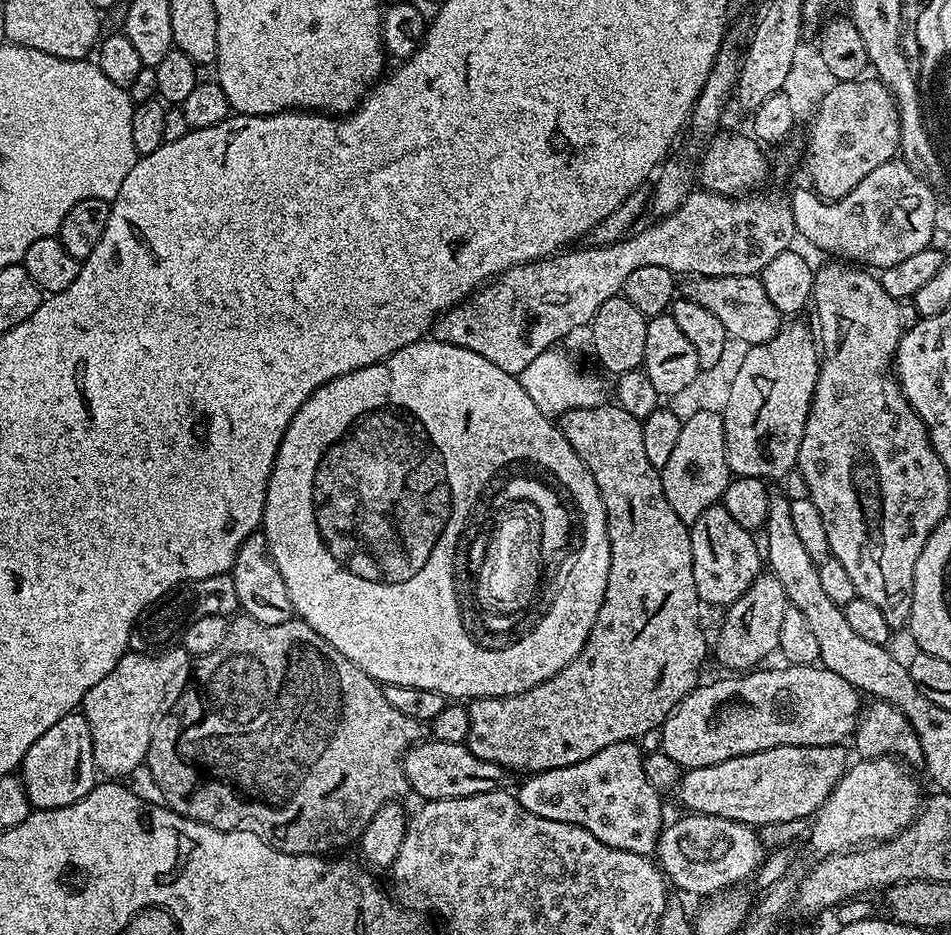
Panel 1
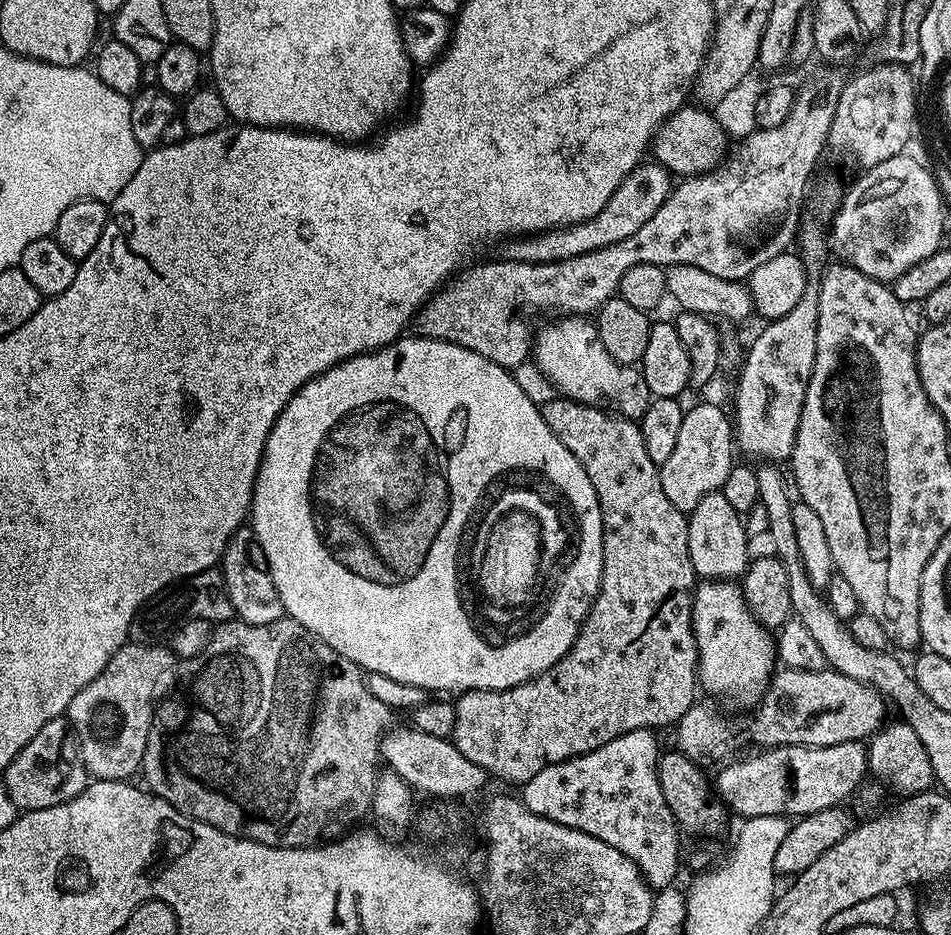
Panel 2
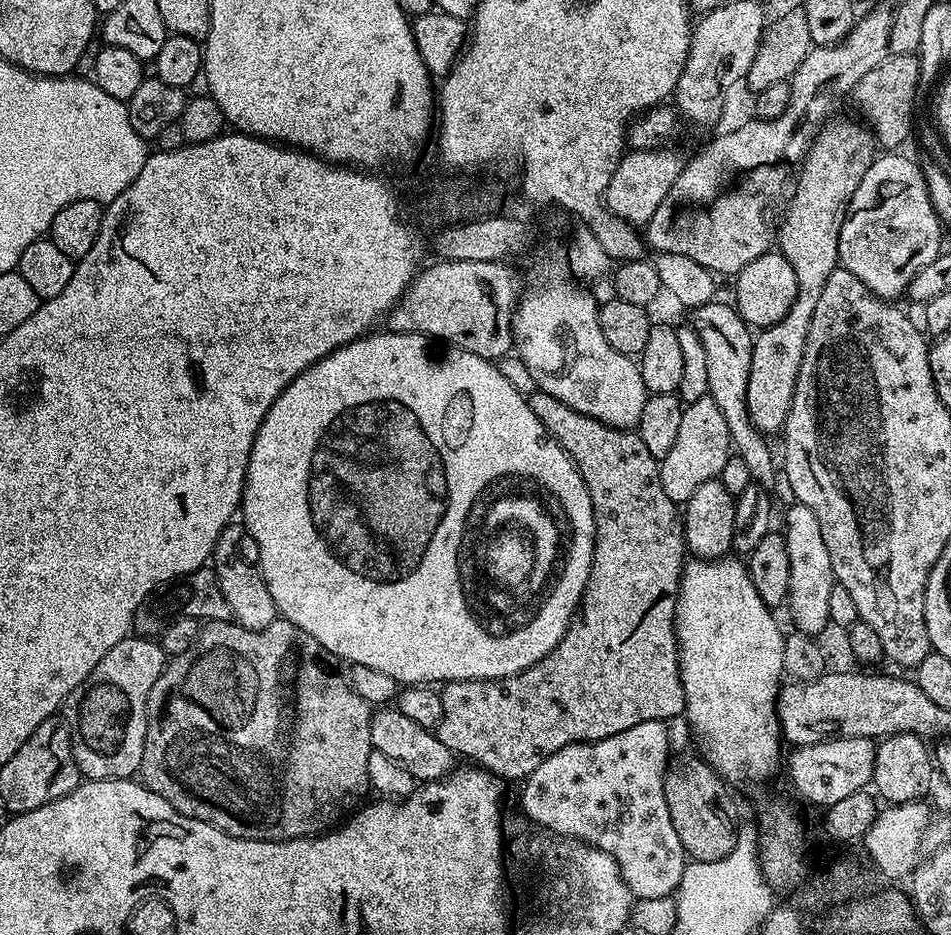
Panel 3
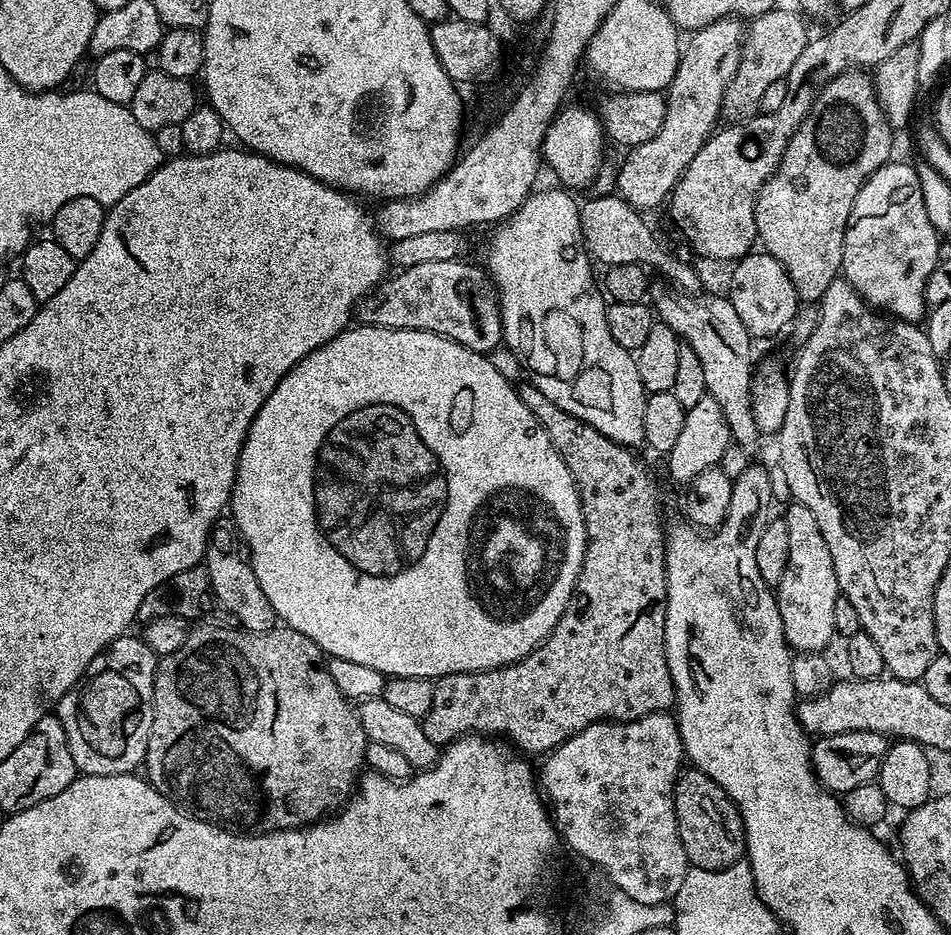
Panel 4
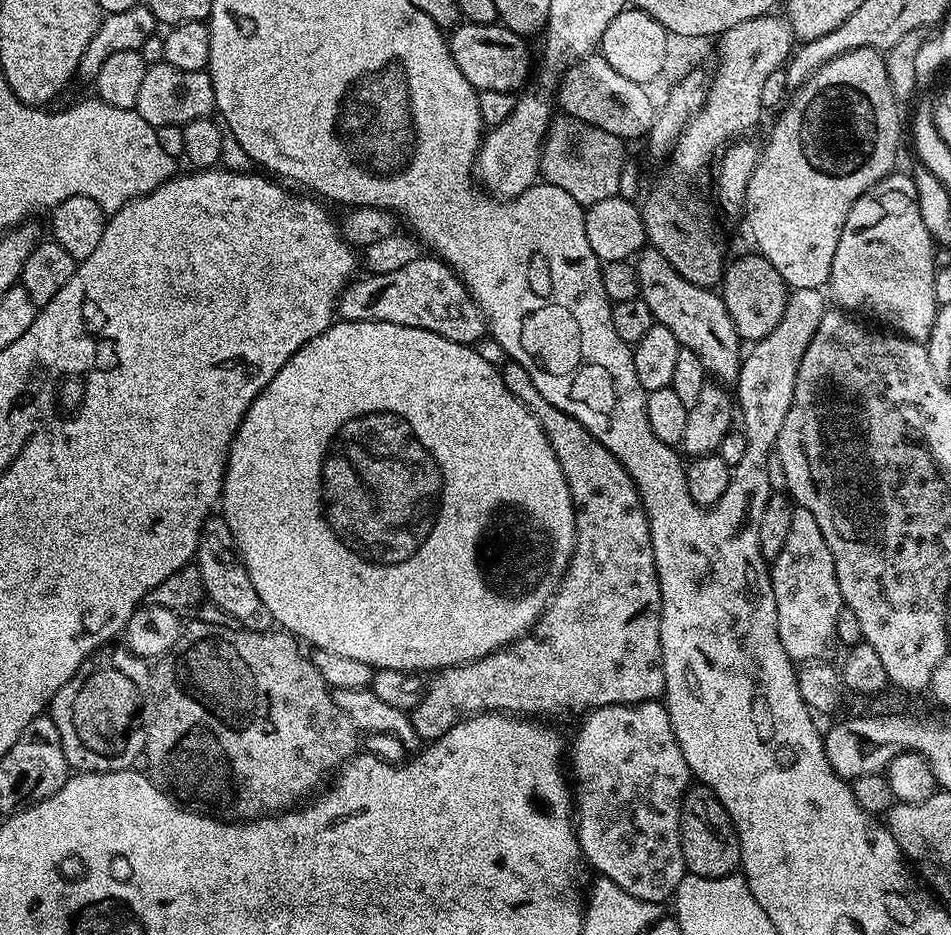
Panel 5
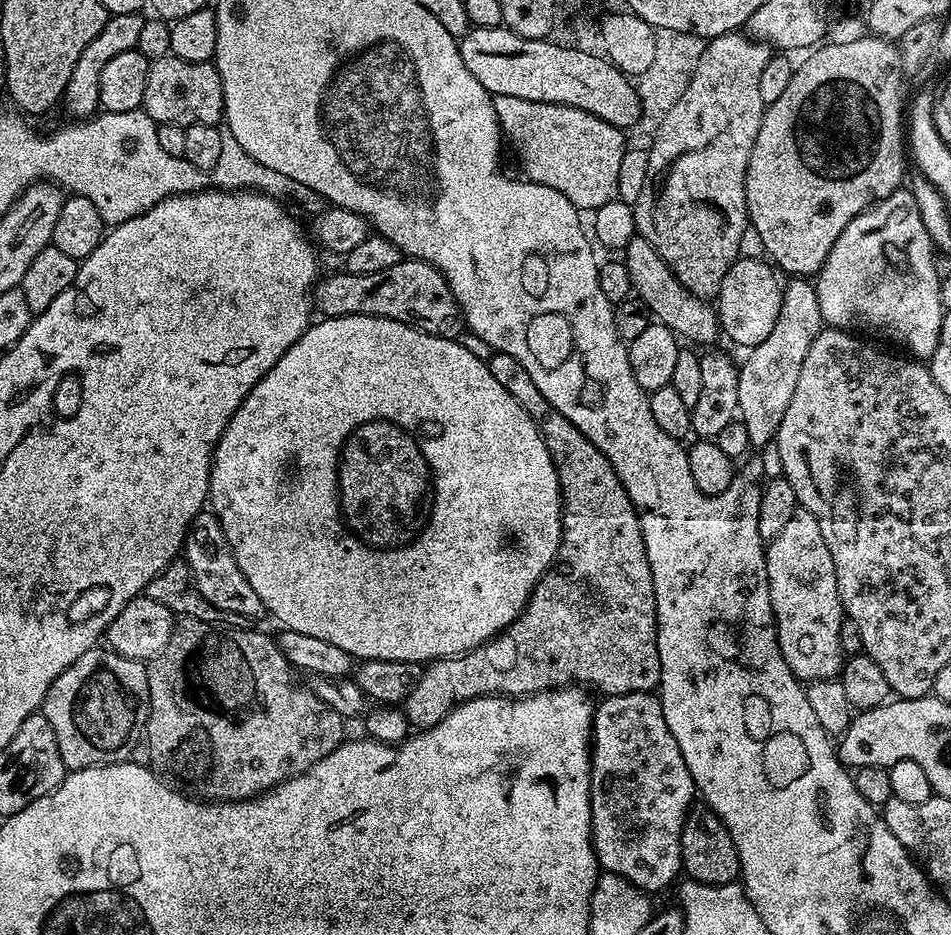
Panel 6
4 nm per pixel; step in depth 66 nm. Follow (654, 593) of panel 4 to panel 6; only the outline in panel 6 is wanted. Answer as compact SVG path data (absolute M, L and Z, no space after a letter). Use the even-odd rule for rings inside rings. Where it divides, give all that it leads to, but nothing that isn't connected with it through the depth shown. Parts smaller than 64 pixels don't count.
M493 352L487 357L486 363L494 379L512 395L518 406L522 406L522 410L526 410L556 464L562 497L560 552L556 562L537 582L532 597L509 628L461 656L431 661L423 669L425 672L417 675L416 685L402 705L404 717L416 730L438 726L438 722L442 722L450 710L479 696L519 698L569 686L597 688L604 696L617 696L631 692L652 692L660 683L654 582L650 562L646 558L640 515L630 502L628 491L622 486L606 454L602 454L602 450L598 450L598 446L594 446L594 442L590 442L590 438L586 438L586 434L582 434L582 430L578 430L578 426L574 426L566 414L558 414L558 410L546 402L546 394L534 386L534 381L530 374L526 374L518 358L505 352Z

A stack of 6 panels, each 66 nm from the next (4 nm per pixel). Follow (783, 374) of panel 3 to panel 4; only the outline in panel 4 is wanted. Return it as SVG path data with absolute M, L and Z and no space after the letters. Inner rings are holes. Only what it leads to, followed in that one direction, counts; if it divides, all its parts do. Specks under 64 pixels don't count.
M849 70L835 76L816 96L812 109L790 138L776 172L760 187L754 206L756 235L763 251L769 252L790 274L797 297L804 302L819 302L844 266L844 235L858 190L892 156L894 129L876 96L873 77L864 70Z

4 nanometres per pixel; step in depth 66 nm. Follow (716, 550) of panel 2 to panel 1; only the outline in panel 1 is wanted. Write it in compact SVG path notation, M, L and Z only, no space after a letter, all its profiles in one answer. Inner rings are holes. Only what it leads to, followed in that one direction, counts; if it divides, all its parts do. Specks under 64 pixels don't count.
M723 503L711 504L690 525L692 533L692 557L694 558L694 582L705 605L732 604L756 580L762 572L762 548L757 537L746 531L730 514Z

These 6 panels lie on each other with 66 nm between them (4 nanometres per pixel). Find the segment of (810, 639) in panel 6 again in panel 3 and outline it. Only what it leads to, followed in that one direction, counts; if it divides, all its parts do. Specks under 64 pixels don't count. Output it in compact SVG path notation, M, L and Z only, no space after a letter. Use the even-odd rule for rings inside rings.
M794 503L783 509L784 528L782 535L786 542L786 554L790 554L790 586L786 609L792 615L795 631L805 632L815 637L825 627L829 627L830 590L836 585L836 575L830 566L830 553L826 551L826 542L822 538L822 526L818 526L818 518L814 518L814 510L810 506Z

